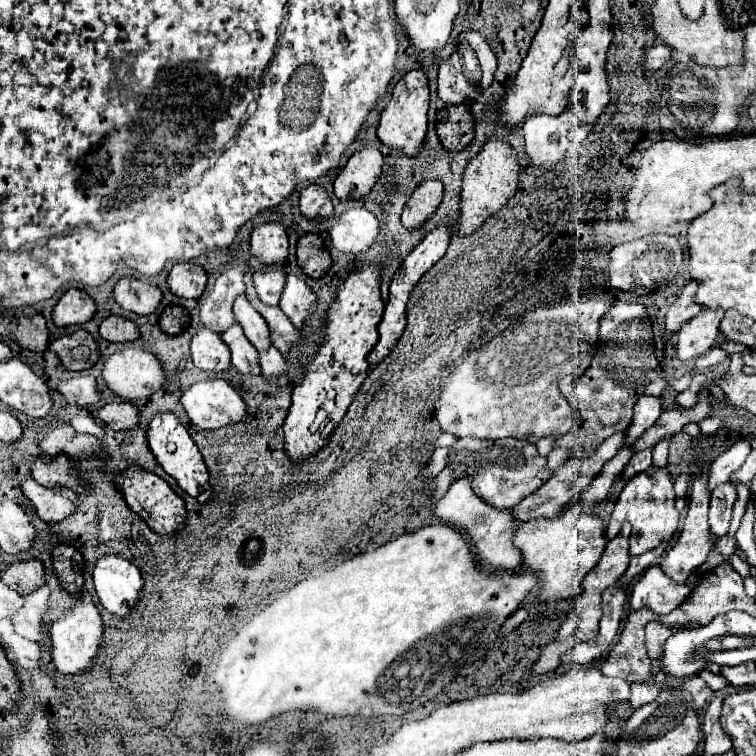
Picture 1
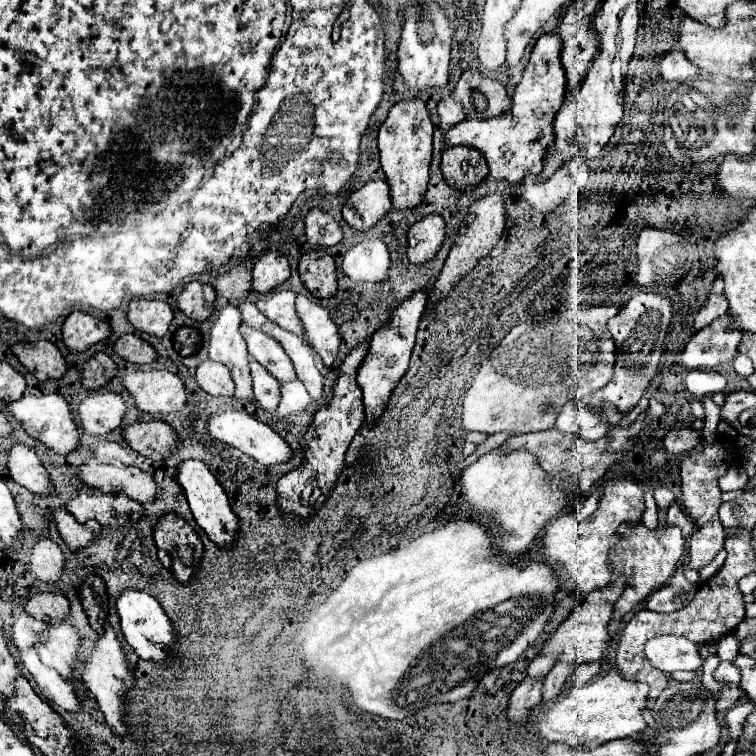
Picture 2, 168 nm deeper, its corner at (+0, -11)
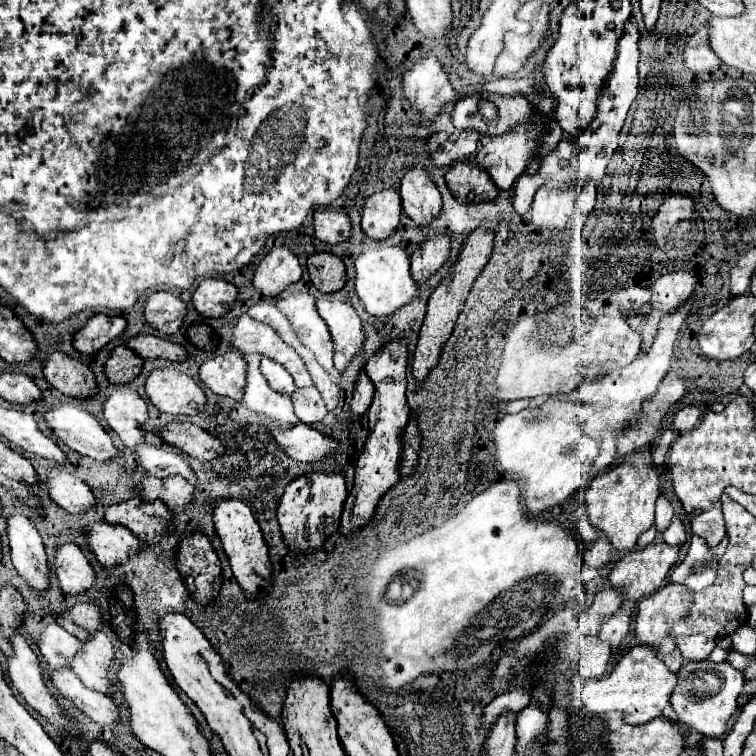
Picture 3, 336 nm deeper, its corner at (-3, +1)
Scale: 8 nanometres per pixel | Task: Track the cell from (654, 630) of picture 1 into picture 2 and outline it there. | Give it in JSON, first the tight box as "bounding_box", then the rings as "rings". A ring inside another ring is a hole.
{"bounding_box":[646,636,702,674],"rings":[[[658,636],[648,640],[646,656],[658,670],[666,674],[676,670],[698,670],[702,666],[698,646],[690,640],[674,636]]]}

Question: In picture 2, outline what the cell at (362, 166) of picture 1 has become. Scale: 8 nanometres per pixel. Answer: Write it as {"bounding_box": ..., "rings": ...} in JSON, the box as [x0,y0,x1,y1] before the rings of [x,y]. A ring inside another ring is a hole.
{"bounding_box":[342,180,392,232],"rings":[[[372,180],[356,190],[342,208],[342,216],[350,228],[368,232],[382,216],[392,210],[390,188],[384,180]]]}

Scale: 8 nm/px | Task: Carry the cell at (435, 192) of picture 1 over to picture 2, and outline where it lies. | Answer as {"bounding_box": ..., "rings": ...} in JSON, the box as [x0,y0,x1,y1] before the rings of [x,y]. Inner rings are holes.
{"bounding_box":[408,216,444,264],"rings":[[[440,216],[418,220],[408,232],[408,260],[414,264],[432,260],[444,242],[444,234],[444,220]]]}

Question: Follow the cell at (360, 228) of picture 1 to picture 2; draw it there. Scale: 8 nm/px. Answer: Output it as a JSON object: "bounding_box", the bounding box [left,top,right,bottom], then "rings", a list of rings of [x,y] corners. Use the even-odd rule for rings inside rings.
{"bounding_box":[342,238,390,284],"rings":[[[368,238],[344,254],[342,270],[350,280],[380,284],[388,280],[390,254],[380,238]]]}

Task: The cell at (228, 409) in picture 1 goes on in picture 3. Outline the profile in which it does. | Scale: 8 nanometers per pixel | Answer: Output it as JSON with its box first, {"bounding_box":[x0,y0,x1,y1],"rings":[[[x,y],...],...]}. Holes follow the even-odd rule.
{"bounding_box":[267,424,337,462],"rings":[[[295,424],[291,428],[275,428],[267,426],[269,434],[273,440],[281,446],[281,450],[299,462],[315,462],[331,456],[337,448],[337,442],[331,438],[319,434],[317,430],[305,426],[305,424]]]}

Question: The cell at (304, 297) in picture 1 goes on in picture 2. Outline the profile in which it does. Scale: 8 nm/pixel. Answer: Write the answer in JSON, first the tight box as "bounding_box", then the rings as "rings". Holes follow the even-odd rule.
{"bounding_box":[296,294,342,368],"rings":[[[306,294],[296,296],[296,312],[304,324],[304,330],[306,330],[306,336],[310,338],[312,348],[320,354],[324,364],[330,368],[342,344],[338,324],[322,304],[314,302]]]}

